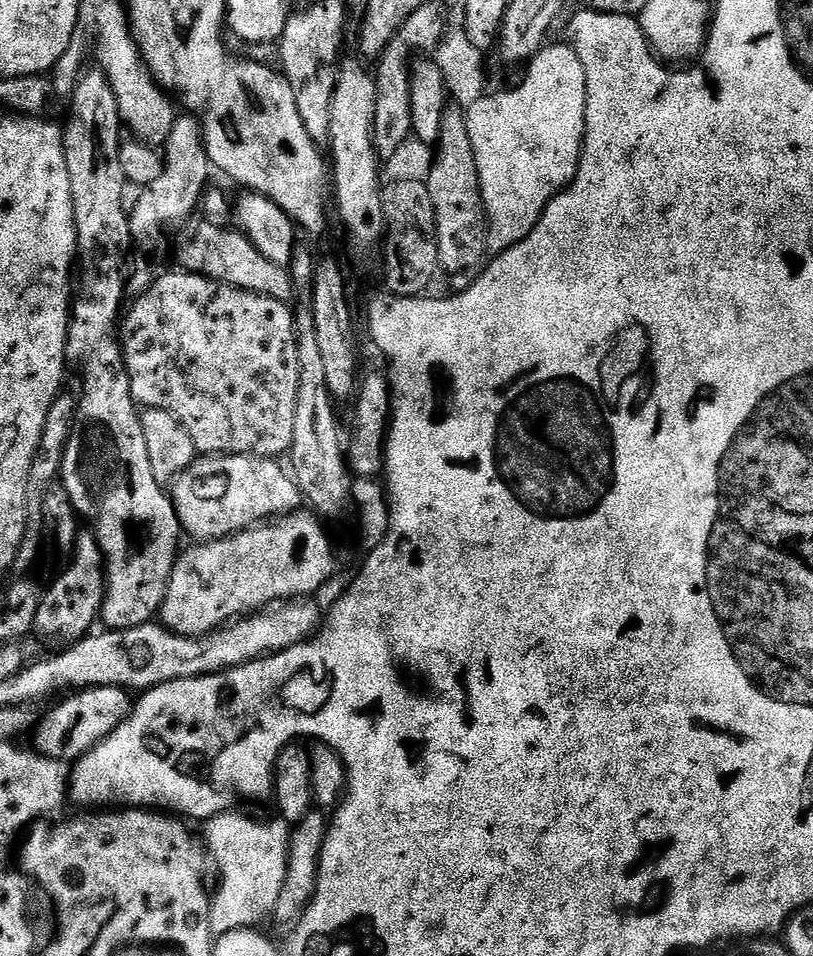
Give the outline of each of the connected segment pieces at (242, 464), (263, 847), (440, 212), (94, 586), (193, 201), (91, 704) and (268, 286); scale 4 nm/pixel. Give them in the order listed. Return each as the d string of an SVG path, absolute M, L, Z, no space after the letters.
M200 454L182 475L176 477L170 488L173 504L180 519L181 529L192 538L219 540L222 536L233 536L245 528L253 527L269 518L287 516L301 507L302 495L289 469L280 465L276 458L263 456L226 456L223 454Z
M229 810L227 812L221 812L209 819L208 824L208 840L206 836L206 842L214 857L214 864L220 867L220 889L215 889L214 895L212 896L212 930L213 933L223 934L226 932L233 932L236 928L256 928L259 925L259 920L264 920L273 915L276 911L276 903L278 902L278 894L282 894L282 886L286 882L286 872L288 870L288 842L290 839L290 828L283 819L275 818L276 820L268 820L263 824L262 821L252 821L248 816L239 816L239 811Z
M450 106L444 115L426 183L434 202L438 258L443 275L452 276L453 289L466 289L486 267L484 256L489 255L489 222L482 198L482 182L478 178L478 158L474 158L474 146L470 142L463 107Z
M95 543L82 544L71 553L68 569L52 585L44 588L44 597L36 615L37 633L45 632L48 636L61 636L64 642L75 642L83 640L97 627L95 624L98 624L100 608L104 604L106 557L104 549Z
M177 115L169 138L162 145L162 152L166 157L162 174L141 191L144 193L137 198L136 205L131 205L130 208L128 221L132 239L139 251L140 248L144 252L158 251L164 244L164 235L167 234L172 220L187 221L195 213L192 211L201 207L209 187L208 172L213 171L212 159L204 144L204 125L199 115Z
M98 686L97 688L86 688L77 691L69 700L64 700L61 704L56 704L52 709L43 713L42 719L35 729L36 735L35 747L44 755L55 756L57 758L79 758L85 752L90 751L94 746L98 746L98 742L102 742L113 730L127 718L129 712L132 711L134 703L133 697L128 697L129 693L124 688L118 686Z
M192 218L183 225L184 228L176 236L176 260L181 269L189 272L201 272L211 276L213 280L225 280L228 284L259 293L260 296L270 296L285 302L291 301L294 283L289 269L282 264L270 262L258 251L243 231L227 232L219 228L212 218L196 220Z

